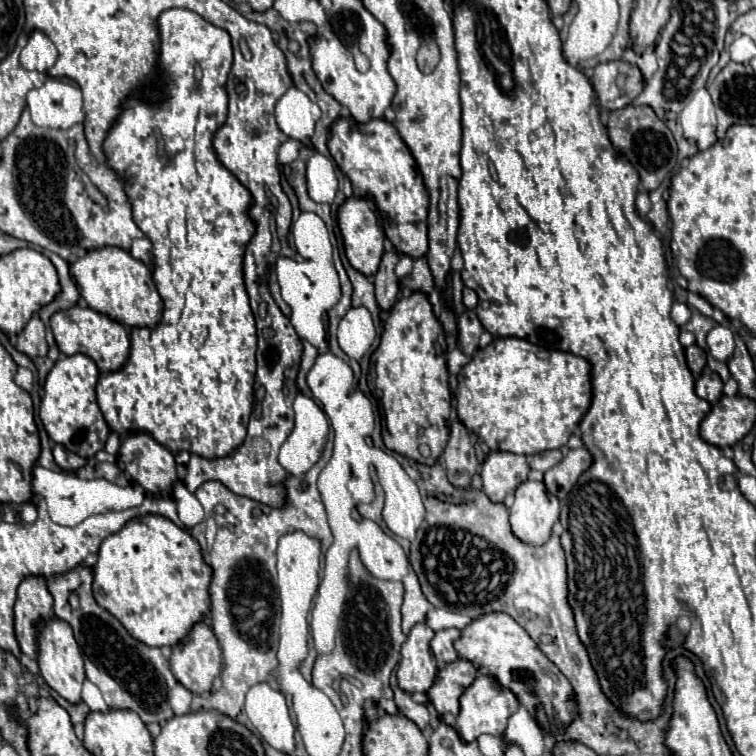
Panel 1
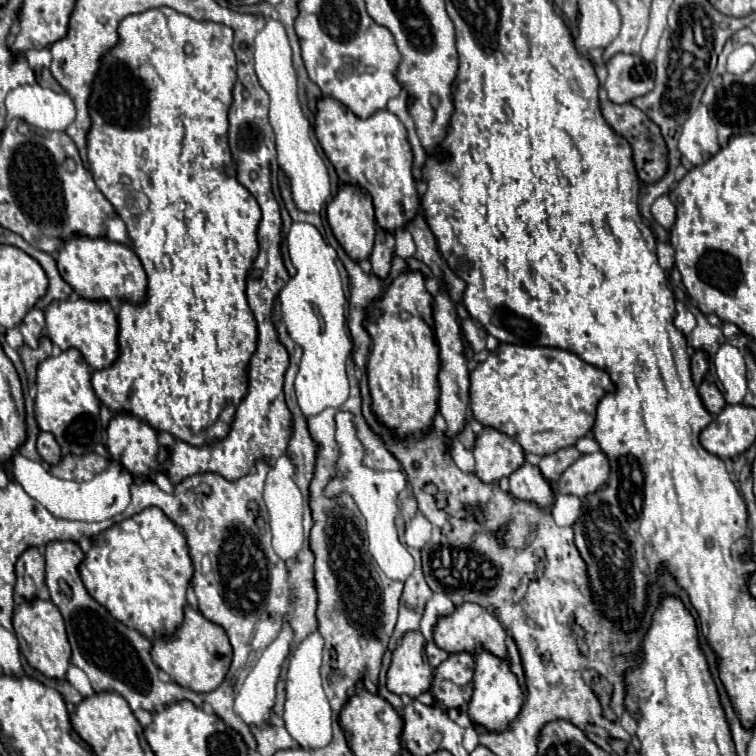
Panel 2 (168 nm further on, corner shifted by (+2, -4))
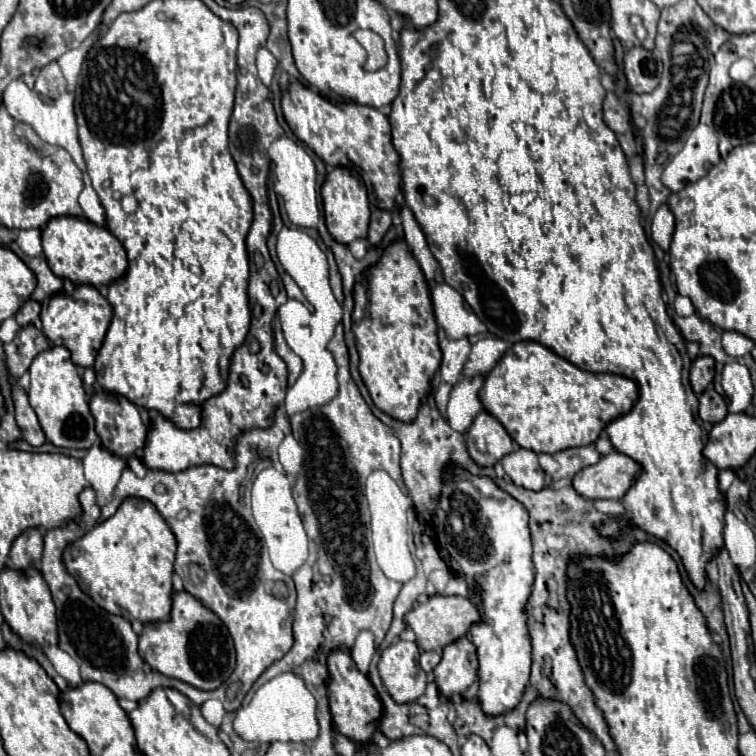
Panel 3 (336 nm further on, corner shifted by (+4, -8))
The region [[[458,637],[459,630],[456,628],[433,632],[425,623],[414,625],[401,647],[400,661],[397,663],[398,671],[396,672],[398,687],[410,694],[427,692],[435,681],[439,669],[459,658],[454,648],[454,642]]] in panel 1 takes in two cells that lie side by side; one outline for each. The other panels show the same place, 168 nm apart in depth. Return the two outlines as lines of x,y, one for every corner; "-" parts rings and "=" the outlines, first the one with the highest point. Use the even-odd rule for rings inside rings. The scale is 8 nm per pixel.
418,623
402,644
396,679
398,687
406,693
427,692
435,681
440,668
430,648
434,634
427,624
=
447,628
435,632
434,638
430,641
430,648
437,661
437,667
441,668
459,658
454,648
454,642
458,637
459,630
456,628

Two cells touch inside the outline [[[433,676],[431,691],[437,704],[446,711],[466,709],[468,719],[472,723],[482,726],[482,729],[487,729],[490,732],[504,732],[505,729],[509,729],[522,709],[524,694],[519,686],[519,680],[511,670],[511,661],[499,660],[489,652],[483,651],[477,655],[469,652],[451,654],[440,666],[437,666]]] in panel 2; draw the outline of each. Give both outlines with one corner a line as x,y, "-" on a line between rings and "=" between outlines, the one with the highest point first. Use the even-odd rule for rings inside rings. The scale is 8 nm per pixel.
489,652
475,655
473,694
467,704
468,719
490,732
504,732
519,715
524,700
519,680
511,670
511,661
499,660
=
451,654
434,670
432,696
446,711
466,709
473,694
475,655

